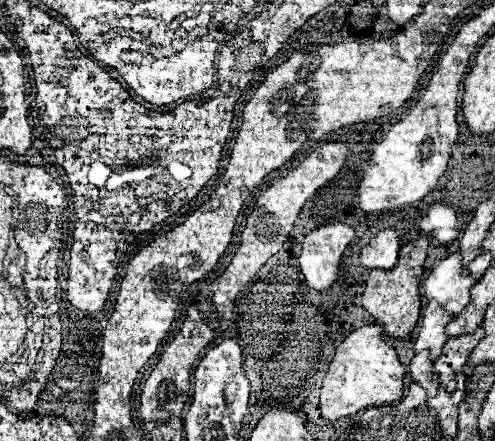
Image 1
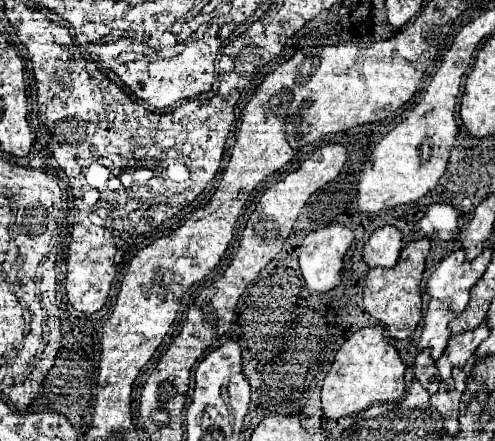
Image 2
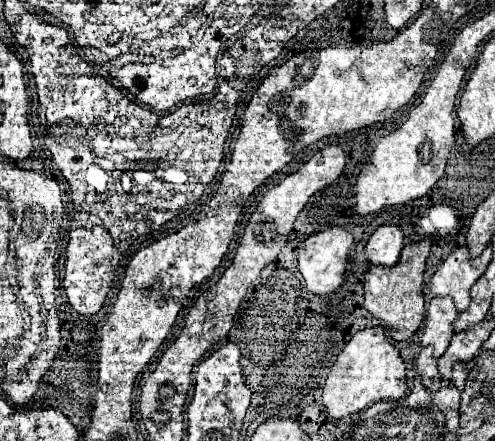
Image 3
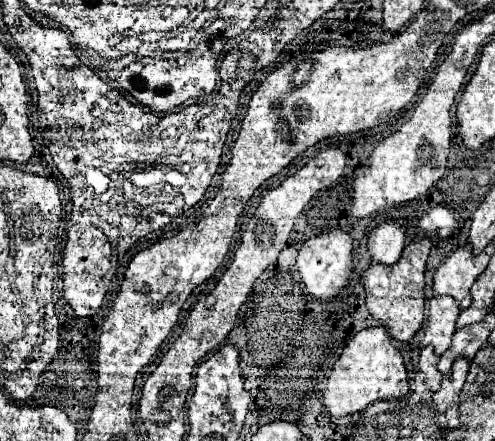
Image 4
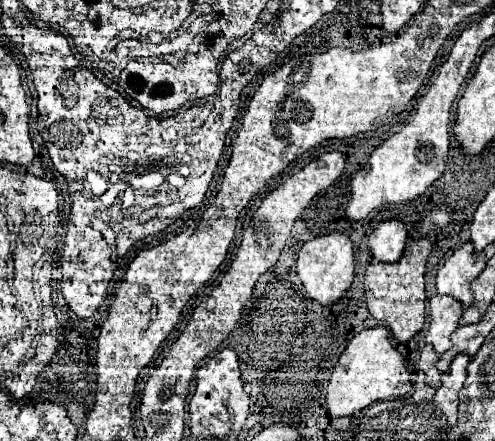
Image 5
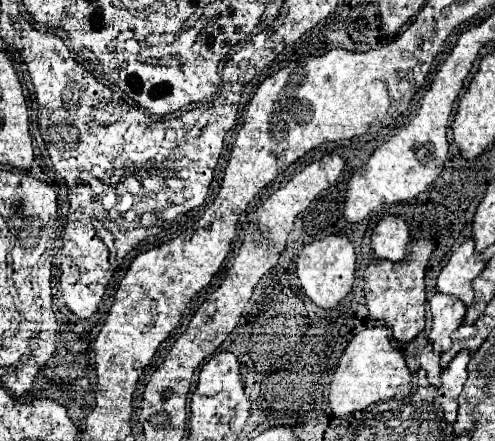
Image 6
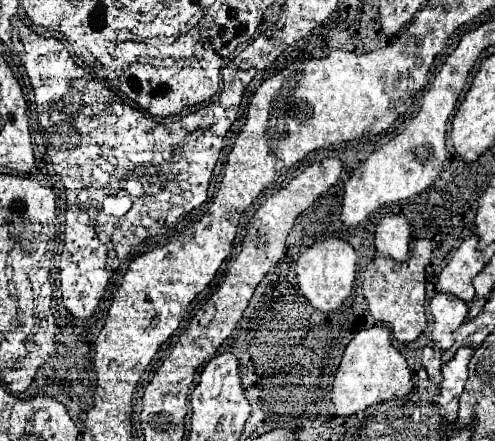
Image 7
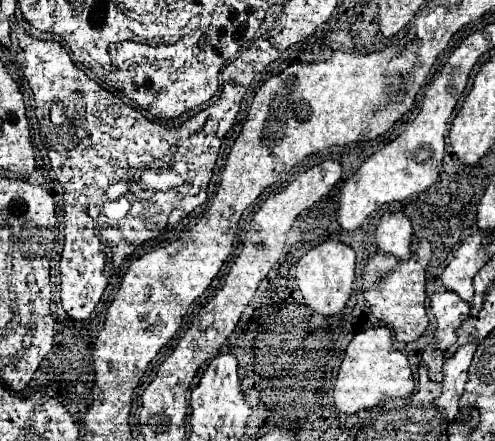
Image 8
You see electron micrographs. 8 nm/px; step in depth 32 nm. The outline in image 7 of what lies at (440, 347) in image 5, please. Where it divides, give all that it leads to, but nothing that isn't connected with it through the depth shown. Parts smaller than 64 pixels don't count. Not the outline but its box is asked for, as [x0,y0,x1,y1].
[430,292,468,350]

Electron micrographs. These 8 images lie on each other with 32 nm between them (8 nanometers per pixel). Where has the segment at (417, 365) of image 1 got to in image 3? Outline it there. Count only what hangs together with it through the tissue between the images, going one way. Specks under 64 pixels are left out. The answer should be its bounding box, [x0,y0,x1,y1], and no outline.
[418,348,440,392]

